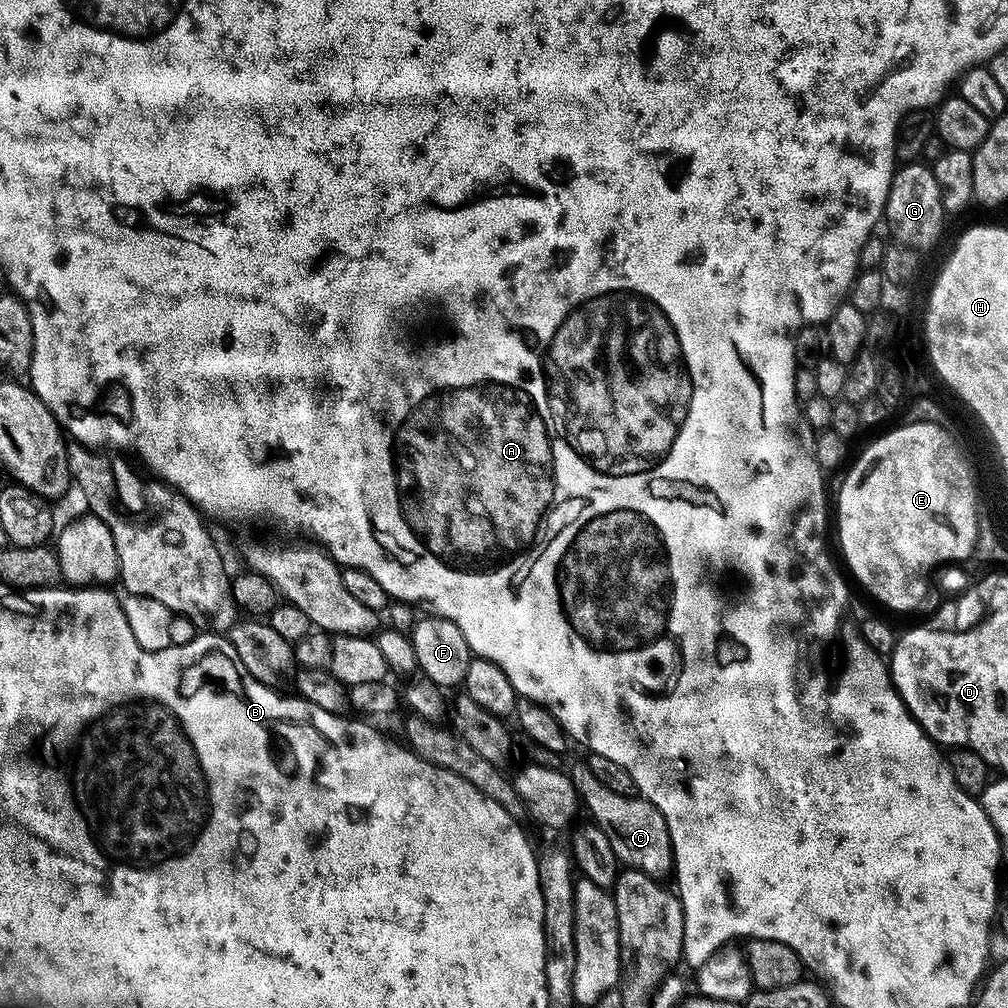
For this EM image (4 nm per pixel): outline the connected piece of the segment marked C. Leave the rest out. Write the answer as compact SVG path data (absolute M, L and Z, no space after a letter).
M580 762L570 768L572 785L576 788L576 795L588 807L591 823L606 834L610 846L614 850L617 861L628 868L637 868L648 876L664 878L674 868L672 859L672 838L664 821L664 815L648 800L633 794L623 796L614 794L614 790L606 790L598 778L588 769L587 763Z

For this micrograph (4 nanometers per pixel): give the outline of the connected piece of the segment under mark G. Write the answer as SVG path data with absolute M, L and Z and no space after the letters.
M901 163L897 167L896 172L892 175L892 185L883 214L886 224L888 220L889 230L896 235L893 237L913 250L934 247L944 232L944 219L946 219L938 182L934 182L931 167L927 163L919 163Z

